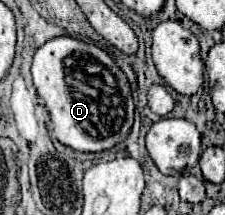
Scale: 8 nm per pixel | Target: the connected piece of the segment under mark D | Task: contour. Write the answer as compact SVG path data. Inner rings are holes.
M54 37L34 53L32 77L50 113L50 131L62 145L92 153L112 149L128 137L134 121L130 83L100 47L72 37Z

